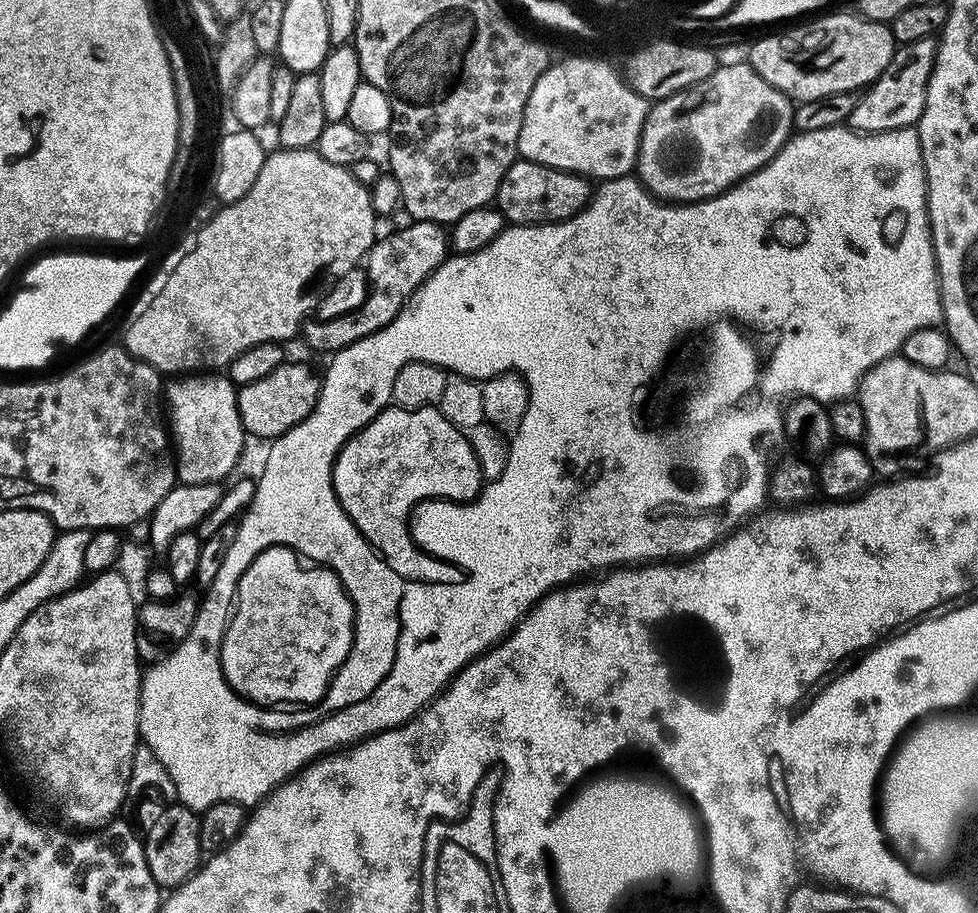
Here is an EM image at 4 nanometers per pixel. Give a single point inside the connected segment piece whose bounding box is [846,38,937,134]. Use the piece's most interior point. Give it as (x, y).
(895, 100)

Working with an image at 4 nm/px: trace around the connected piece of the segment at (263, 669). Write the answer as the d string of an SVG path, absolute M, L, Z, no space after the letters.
M276 545L260 552L255 559L250 561L249 568L242 571L238 578L237 586L237 592L234 595L234 607L224 628L224 636L222 638L224 645L220 649L220 665L222 670L228 672L229 678L234 680L235 692L242 694L245 699L257 702L266 698L274 698L275 701L281 702L283 706L289 706L292 703L296 703L297 706L303 706L309 698L316 704L321 703L326 690L329 691L332 677L337 669L344 664L345 658L352 651L353 634L355 632L354 605L339 576L331 568L302 566L299 563L299 556L291 548Z

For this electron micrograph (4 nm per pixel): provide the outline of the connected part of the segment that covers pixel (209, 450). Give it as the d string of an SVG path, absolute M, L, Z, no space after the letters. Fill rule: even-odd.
M180 374L169 379L166 384L166 408L172 411L170 416L170 432L174 437L174 459L176 461L176 479L182 484L214 484L223 481L223 476L228 476L236 468L236 463L240 460L240 455L244 452L244 440L246 440L245 421L242 419L242 404L236 401L237 385L233 384L224 374Z

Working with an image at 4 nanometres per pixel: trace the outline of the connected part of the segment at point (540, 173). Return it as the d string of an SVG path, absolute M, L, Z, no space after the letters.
M517 158L506 170L494 204L503 212L505 221L512 226L558 224L588 207L594 195L591 186L593 187L587 176L578 176L575 172L563 172L545 164L536 164L533 160Z

